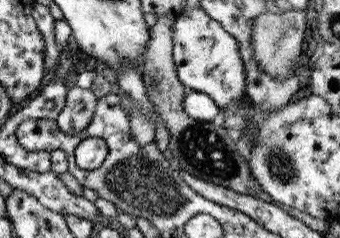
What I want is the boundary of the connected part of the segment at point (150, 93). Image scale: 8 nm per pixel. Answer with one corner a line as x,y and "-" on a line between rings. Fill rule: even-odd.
159,18
158,23
150,26
149,39
147,42
146,52
143,54
142,76
146,86
146,94
151,104
153,111
157,112
164,121
169,132
169,151
174,163
179,165
179,168
185,170
188,174
201,178
209,183
214,183
223,187
231,188
240,194
247,194
266,202
274,200
261,186
260,183
252,176
249,164
246,160
246,154
241,148
240,142
232,140
228,137
228,132
225,127
216,126
212,121
196,120
190,118
183,109
183,91
184,86
178,80
176,73
176,65
173,59
173,28
175,20
170,18

